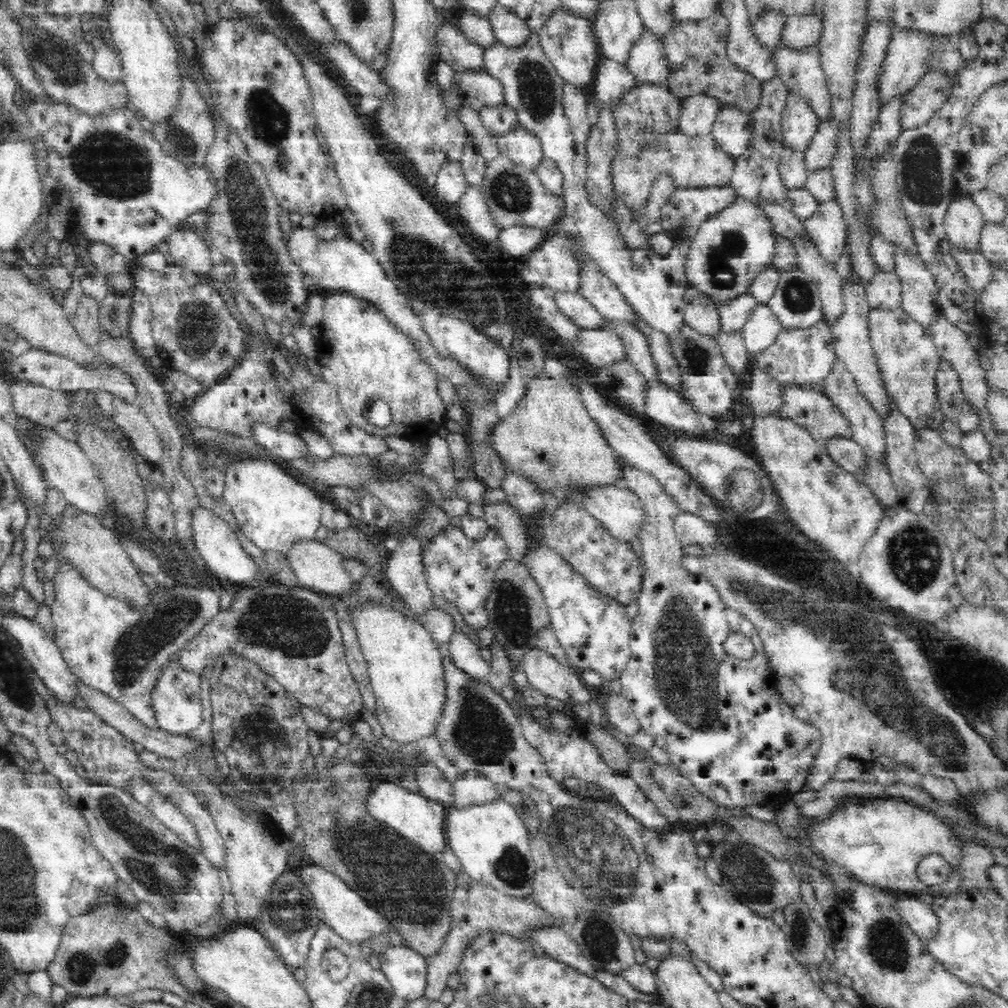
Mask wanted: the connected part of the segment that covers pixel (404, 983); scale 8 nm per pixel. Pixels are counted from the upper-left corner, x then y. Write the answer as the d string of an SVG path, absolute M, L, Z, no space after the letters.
M388 946L378 957L381 962L381 973L399 997L412 1000L425 992L425 959L416 949Z

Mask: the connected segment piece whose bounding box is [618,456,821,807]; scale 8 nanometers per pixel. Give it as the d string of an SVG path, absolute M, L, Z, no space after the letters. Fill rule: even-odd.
M623 456L618 460L623 476L621 481L642 501L652 519L652 524L646 528L646 544L642 546L646 570L639 590L638 614L634 616L629 632L631 658L620 678L620 696L632 706L643 730L666 751L679 773L717 803L726 807L763 805L769 802L768 796L800 791L809 764L820 746L820 732L814 724L793 714L781 695L774 696L770 692L774 690L776 679L754 622L738 607L726 604L722 593L704 573L694 576L680 566L679 560L686 551L675 538L674 524L685 512L684 507L654 472L643 470ZM730 634L748 636L754 654L750 658L732 654L726 648Z

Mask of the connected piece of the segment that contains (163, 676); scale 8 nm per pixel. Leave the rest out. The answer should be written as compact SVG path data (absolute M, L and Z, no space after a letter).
M168 660L162 664L160 676L156 678L150 690L150 703L154 714L154 729L172 736L189 736L201 723L202 719L202 678L192 670L187 670L180 661Z

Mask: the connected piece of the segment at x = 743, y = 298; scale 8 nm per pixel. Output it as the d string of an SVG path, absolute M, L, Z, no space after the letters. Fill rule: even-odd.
M747 291L737 294L735 297L724 297L716 299L714 307L718 314L718 334L729 337L736 334L749 318L756 302L754 297Z

